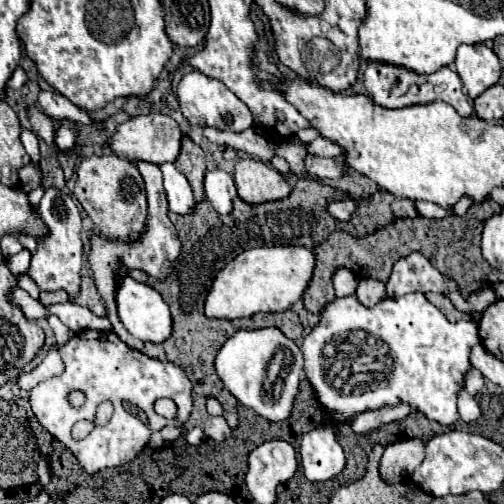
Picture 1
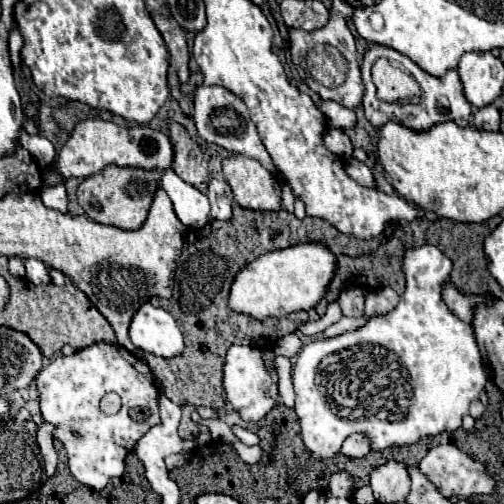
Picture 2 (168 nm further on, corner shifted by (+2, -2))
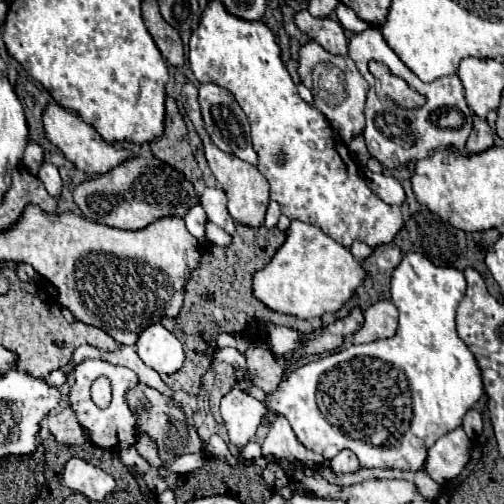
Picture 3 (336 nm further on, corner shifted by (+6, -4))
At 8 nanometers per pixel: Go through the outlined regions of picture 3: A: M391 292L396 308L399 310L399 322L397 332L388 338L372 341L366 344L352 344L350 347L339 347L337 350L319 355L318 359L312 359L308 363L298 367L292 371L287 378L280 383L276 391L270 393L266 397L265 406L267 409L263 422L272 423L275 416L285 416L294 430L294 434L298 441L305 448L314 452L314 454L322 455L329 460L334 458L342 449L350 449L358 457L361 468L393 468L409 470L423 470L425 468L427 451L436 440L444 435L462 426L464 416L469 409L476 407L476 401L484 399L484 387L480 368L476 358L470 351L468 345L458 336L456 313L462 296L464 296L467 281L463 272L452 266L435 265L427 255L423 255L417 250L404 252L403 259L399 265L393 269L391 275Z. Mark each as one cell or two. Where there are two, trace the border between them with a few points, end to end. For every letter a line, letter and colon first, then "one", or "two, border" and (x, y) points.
A: one

